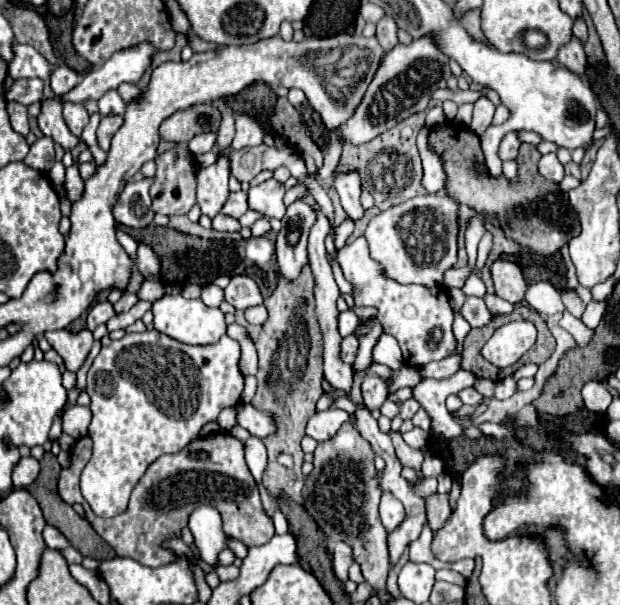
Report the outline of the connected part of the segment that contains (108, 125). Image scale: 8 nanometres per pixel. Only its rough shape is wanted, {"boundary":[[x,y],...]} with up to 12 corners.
{"boundary":[[104,116],[96,130],[98,146],[108,152],[122,116]]}

